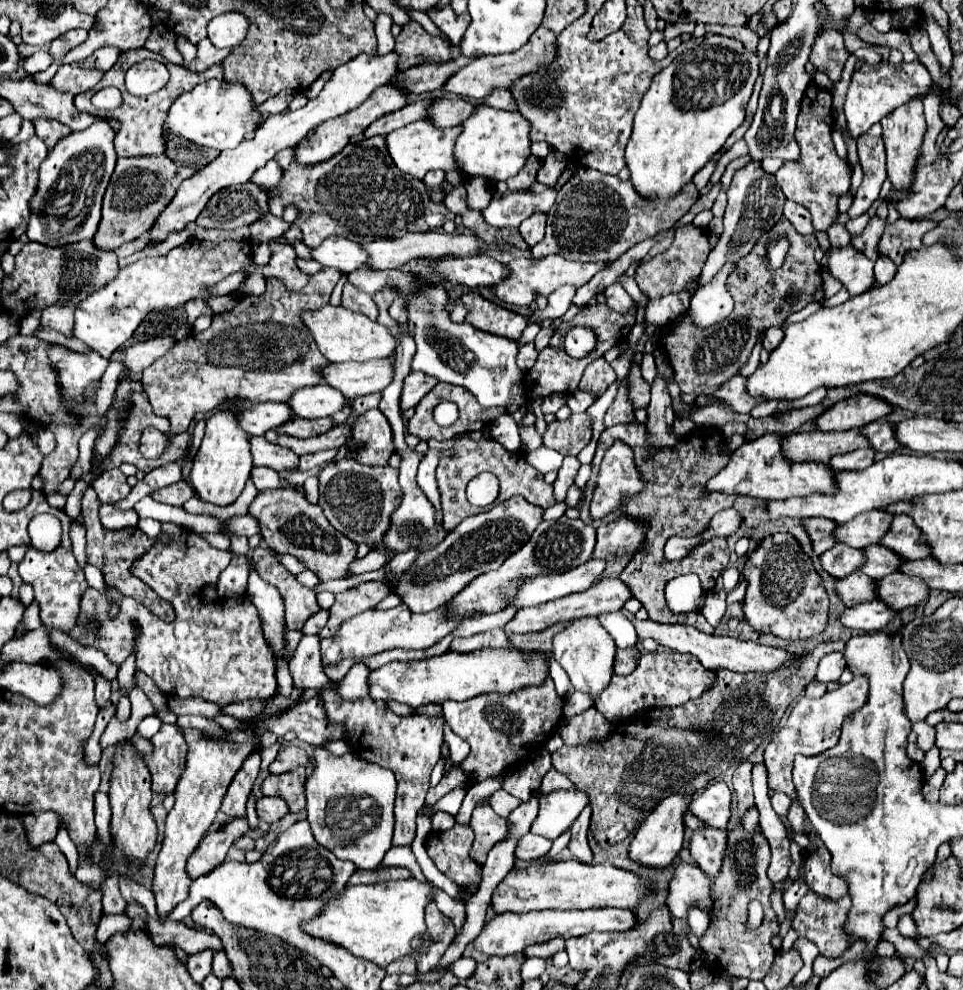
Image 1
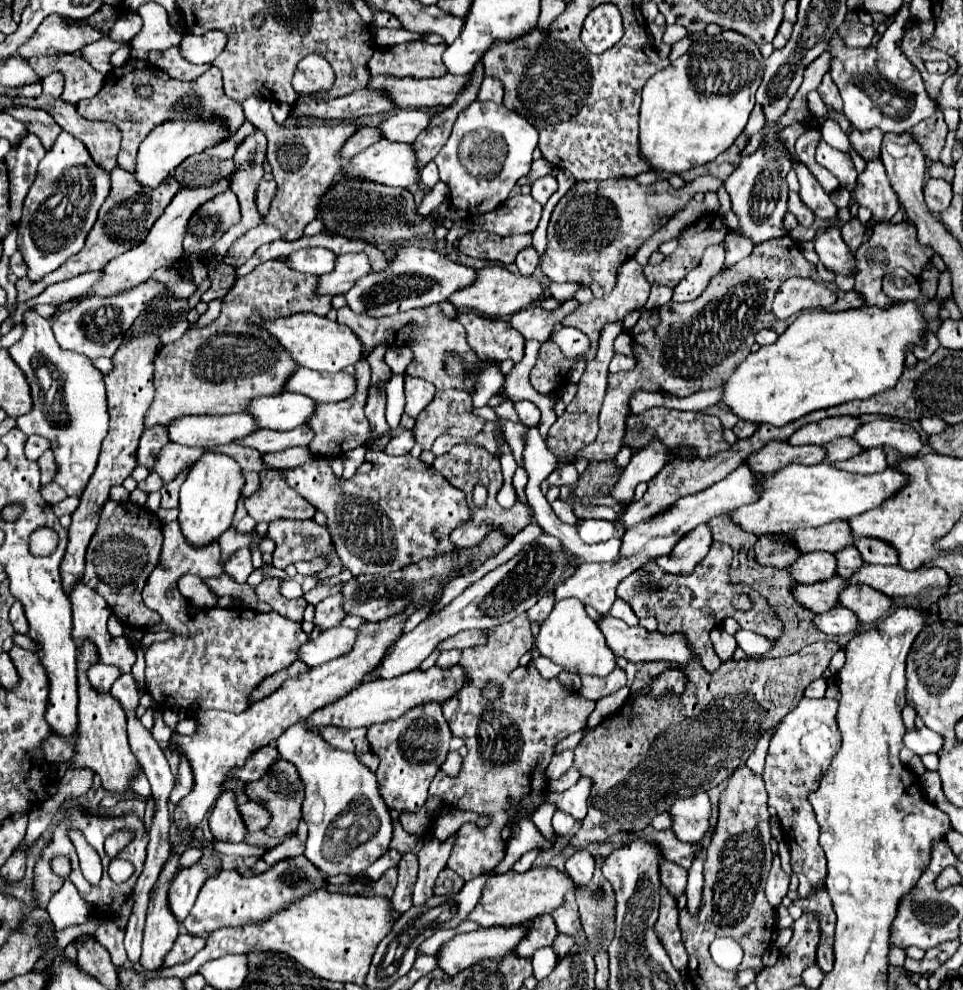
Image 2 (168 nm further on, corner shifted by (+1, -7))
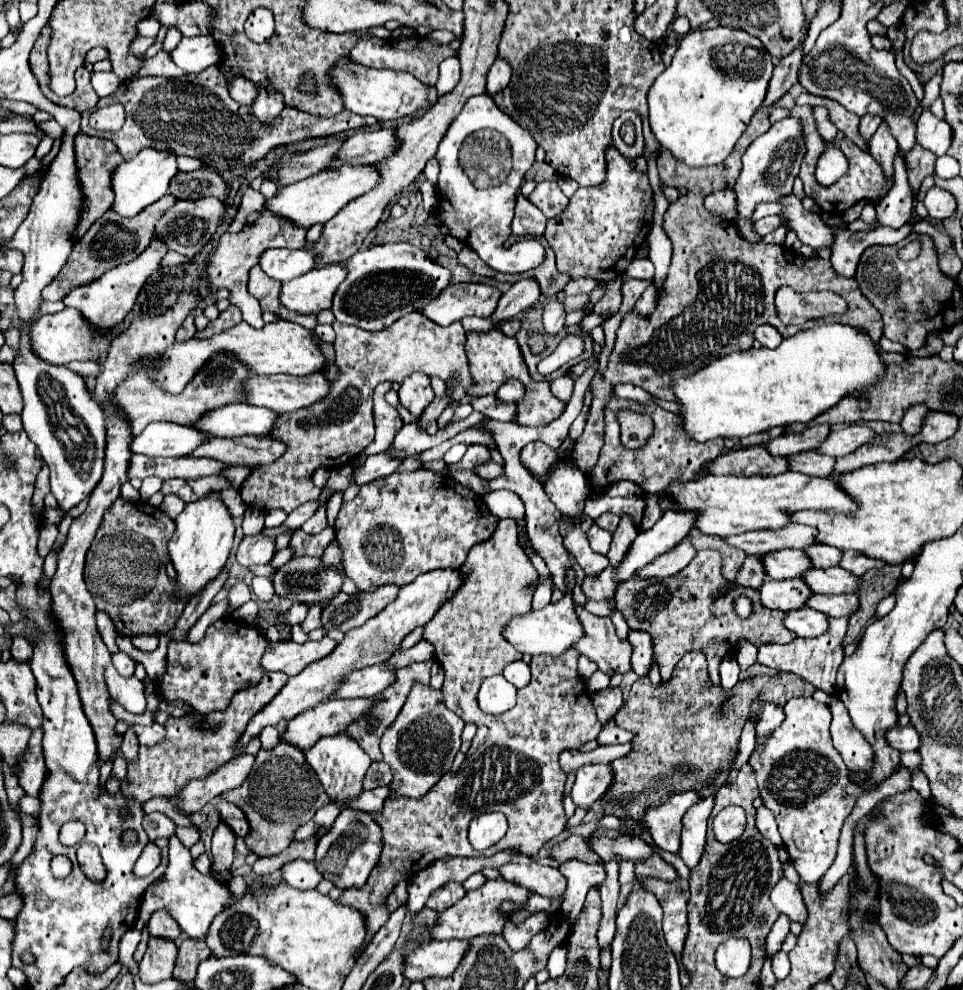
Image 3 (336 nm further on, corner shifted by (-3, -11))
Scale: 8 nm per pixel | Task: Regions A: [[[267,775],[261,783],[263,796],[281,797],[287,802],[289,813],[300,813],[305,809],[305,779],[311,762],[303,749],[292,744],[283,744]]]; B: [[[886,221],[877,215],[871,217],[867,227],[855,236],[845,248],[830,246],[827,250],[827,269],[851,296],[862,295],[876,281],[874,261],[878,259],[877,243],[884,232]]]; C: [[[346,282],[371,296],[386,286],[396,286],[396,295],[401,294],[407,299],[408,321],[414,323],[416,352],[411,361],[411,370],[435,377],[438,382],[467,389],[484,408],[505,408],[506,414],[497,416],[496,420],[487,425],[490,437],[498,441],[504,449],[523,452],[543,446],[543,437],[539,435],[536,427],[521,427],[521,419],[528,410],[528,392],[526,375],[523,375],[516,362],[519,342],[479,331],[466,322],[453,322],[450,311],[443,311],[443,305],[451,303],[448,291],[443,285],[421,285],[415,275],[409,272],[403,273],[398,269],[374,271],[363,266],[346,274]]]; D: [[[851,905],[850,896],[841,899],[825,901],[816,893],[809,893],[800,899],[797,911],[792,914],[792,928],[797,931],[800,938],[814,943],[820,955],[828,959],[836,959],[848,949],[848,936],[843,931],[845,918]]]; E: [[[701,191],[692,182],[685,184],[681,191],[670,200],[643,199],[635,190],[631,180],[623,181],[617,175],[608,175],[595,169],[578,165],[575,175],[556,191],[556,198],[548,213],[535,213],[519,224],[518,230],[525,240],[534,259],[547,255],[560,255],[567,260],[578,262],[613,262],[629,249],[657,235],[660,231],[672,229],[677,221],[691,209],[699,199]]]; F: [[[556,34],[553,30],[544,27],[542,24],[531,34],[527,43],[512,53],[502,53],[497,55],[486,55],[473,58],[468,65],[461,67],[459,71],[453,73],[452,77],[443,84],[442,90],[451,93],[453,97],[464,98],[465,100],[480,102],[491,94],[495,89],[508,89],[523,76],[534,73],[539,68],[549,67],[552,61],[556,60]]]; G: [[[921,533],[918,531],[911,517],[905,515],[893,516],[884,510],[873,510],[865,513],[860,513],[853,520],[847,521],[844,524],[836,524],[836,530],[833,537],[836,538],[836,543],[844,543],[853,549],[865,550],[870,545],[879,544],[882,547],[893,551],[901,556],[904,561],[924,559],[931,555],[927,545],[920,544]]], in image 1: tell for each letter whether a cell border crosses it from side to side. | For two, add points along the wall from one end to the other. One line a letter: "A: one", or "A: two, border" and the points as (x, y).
A: two, border (307, 769), (304, 766), (297, 766), (287, 772), (270, 774)
B: two, border (850, 244), (862, 252), (873, 261)
C: two, border (506, 414), (515, 421), (521, 451)
D: one
E: two, border (546, 214), (545, 229), (541, 240), (530, 248)
F: one
G: two, border (894, 516), (889, 523), (887, 531), (878, 543)

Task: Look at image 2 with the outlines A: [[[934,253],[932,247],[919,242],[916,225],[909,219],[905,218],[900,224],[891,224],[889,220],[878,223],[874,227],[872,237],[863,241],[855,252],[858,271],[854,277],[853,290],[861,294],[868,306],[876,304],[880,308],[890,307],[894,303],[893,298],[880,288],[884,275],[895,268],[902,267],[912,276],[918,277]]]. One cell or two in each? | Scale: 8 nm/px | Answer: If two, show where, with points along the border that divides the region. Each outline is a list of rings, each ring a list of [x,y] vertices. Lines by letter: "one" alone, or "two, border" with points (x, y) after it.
A: one

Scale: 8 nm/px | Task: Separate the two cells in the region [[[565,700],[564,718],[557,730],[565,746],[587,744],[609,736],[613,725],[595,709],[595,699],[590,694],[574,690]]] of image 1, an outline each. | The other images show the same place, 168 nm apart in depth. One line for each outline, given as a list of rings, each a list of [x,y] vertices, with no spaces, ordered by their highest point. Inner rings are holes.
[[[574,690],[565,700],[563,715],[567,719],[581,714],[595,705],[595,699],[590,694],[579,690]]]
[[[595,706],[574,717],[563,718],[557,733],[560,734],[565,746],[587,744],[590,740],[604,740],[612,730],[608,721]]]

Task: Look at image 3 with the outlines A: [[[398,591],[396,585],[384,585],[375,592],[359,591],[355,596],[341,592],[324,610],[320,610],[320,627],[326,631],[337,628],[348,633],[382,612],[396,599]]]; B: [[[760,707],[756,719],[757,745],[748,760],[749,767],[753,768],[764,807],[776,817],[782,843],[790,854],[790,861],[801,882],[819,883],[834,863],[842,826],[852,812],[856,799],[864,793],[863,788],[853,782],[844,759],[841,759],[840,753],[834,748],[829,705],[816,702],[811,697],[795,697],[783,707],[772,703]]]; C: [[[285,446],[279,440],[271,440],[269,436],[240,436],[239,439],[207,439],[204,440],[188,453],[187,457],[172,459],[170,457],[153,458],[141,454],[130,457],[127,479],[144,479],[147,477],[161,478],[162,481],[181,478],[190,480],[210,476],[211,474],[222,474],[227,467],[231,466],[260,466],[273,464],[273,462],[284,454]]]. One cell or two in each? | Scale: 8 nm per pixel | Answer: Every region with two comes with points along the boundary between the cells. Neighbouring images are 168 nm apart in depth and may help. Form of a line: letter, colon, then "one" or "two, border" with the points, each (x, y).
A: one
B: two, border (783, 707), (783, 720), (757, 745)
C: two, border (187, 457), (210, 458), (227, 466)

